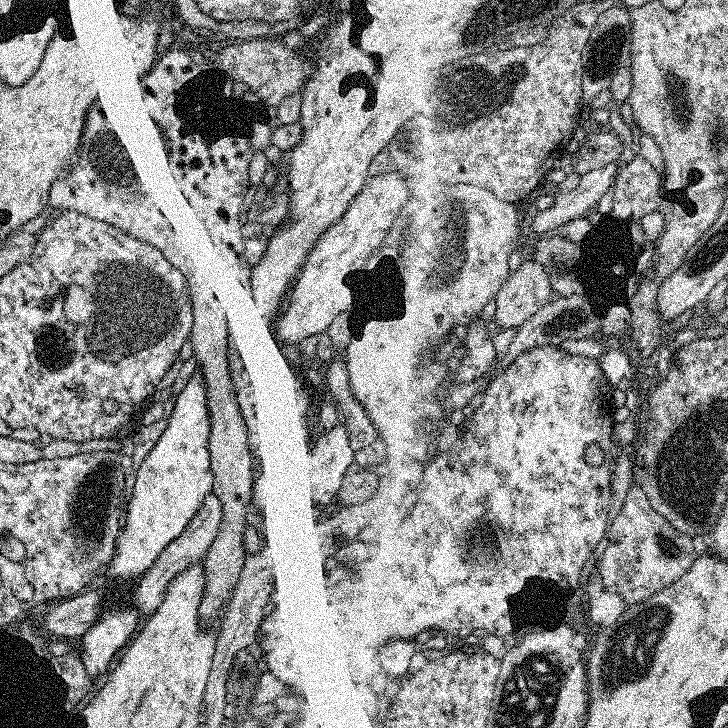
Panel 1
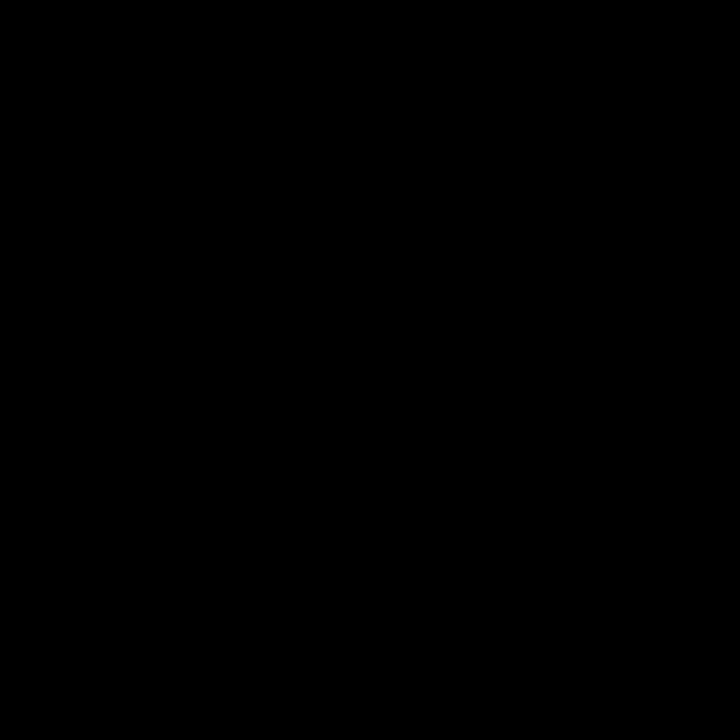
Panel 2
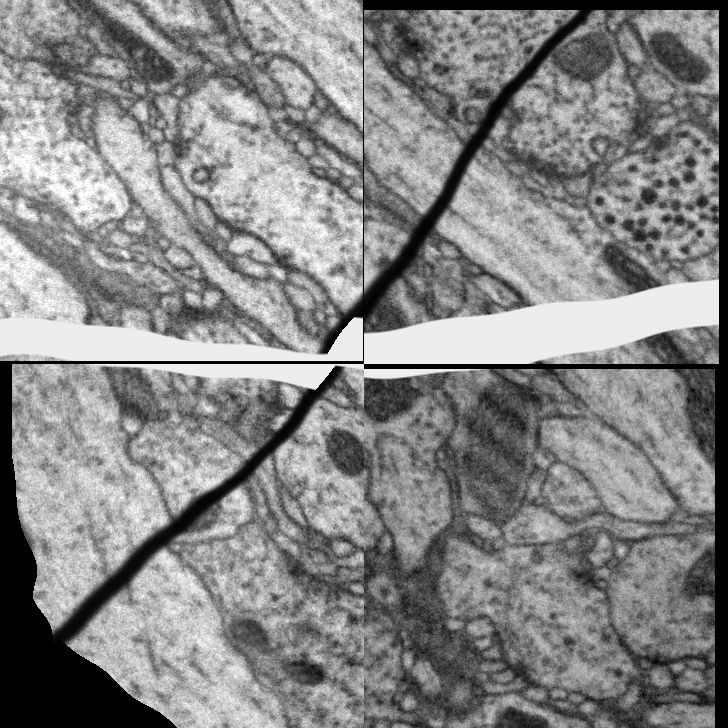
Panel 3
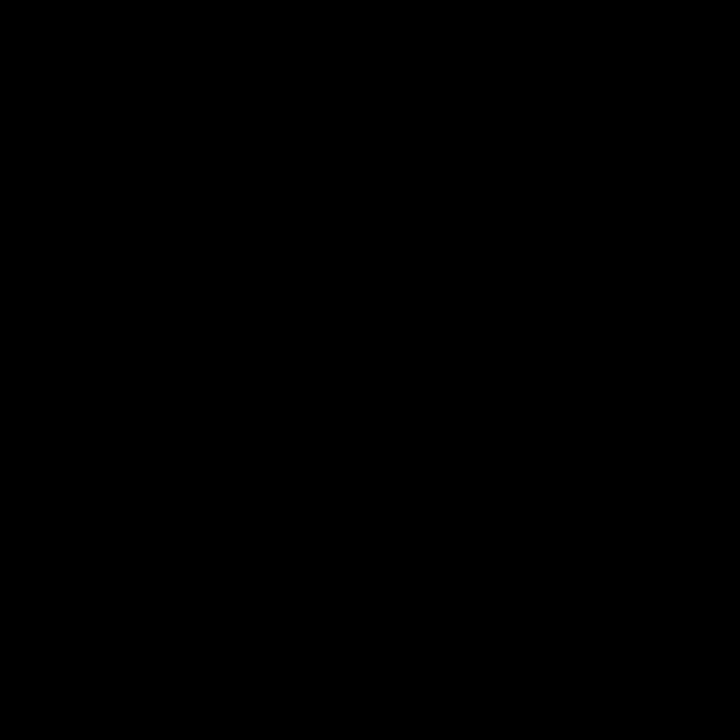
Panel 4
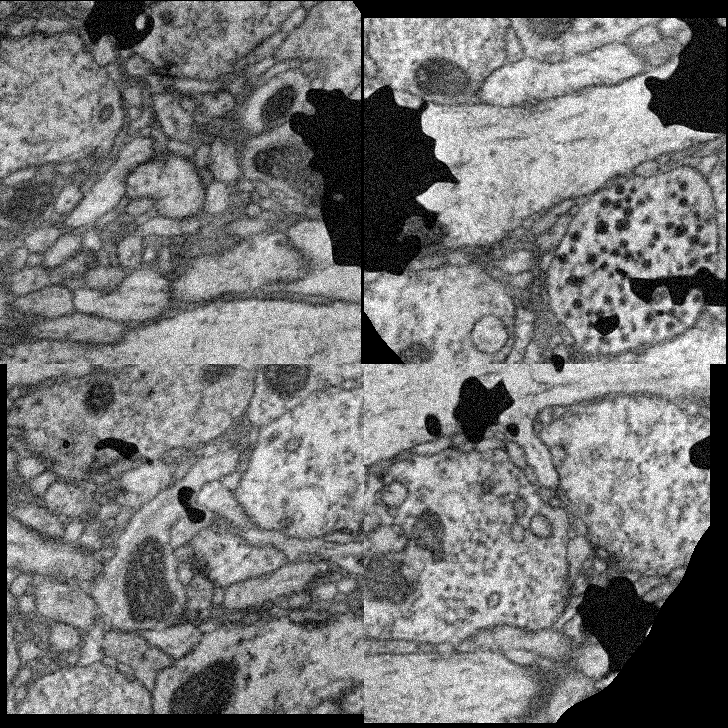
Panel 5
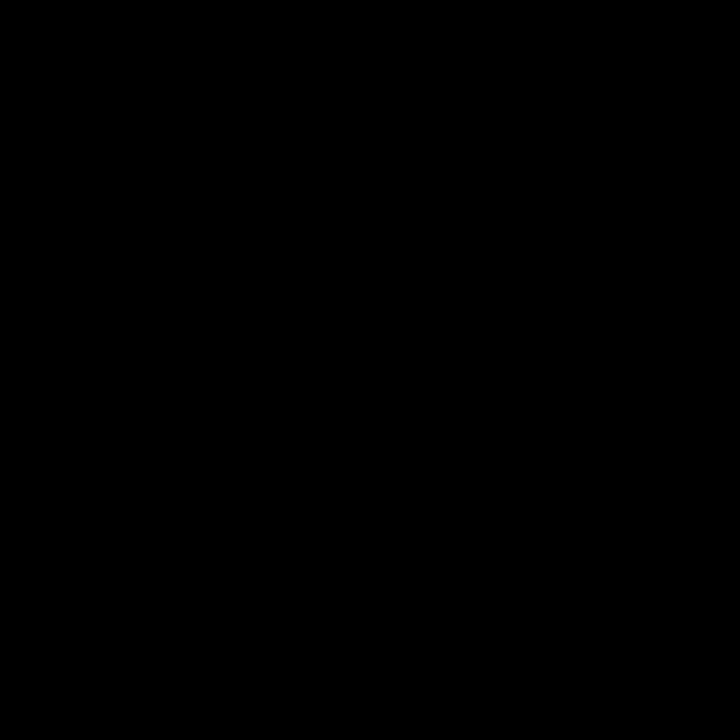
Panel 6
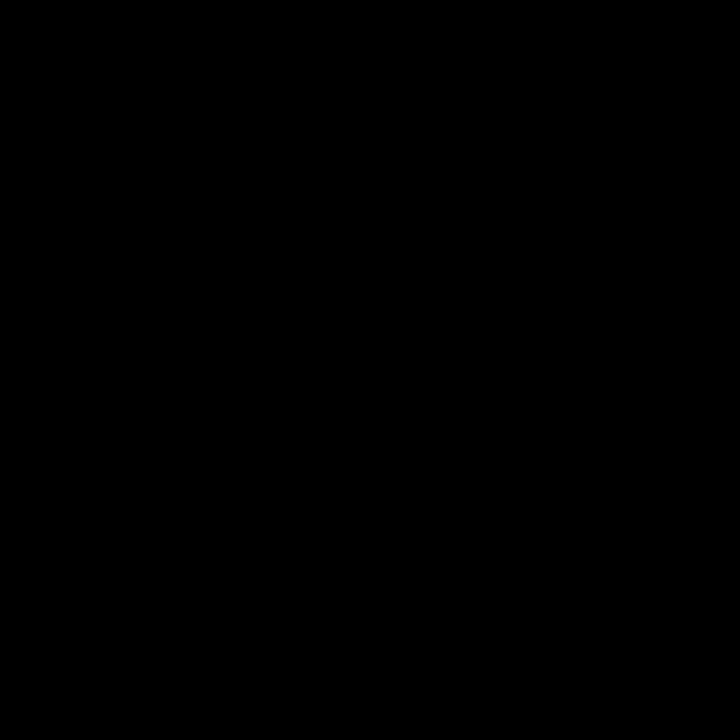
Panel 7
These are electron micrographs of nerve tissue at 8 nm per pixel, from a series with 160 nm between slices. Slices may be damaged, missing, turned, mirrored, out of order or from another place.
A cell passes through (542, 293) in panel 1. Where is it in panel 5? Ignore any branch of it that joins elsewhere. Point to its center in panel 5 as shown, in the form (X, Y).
(248, 593)

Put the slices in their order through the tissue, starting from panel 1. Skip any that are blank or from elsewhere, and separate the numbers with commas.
1, 5, 3

